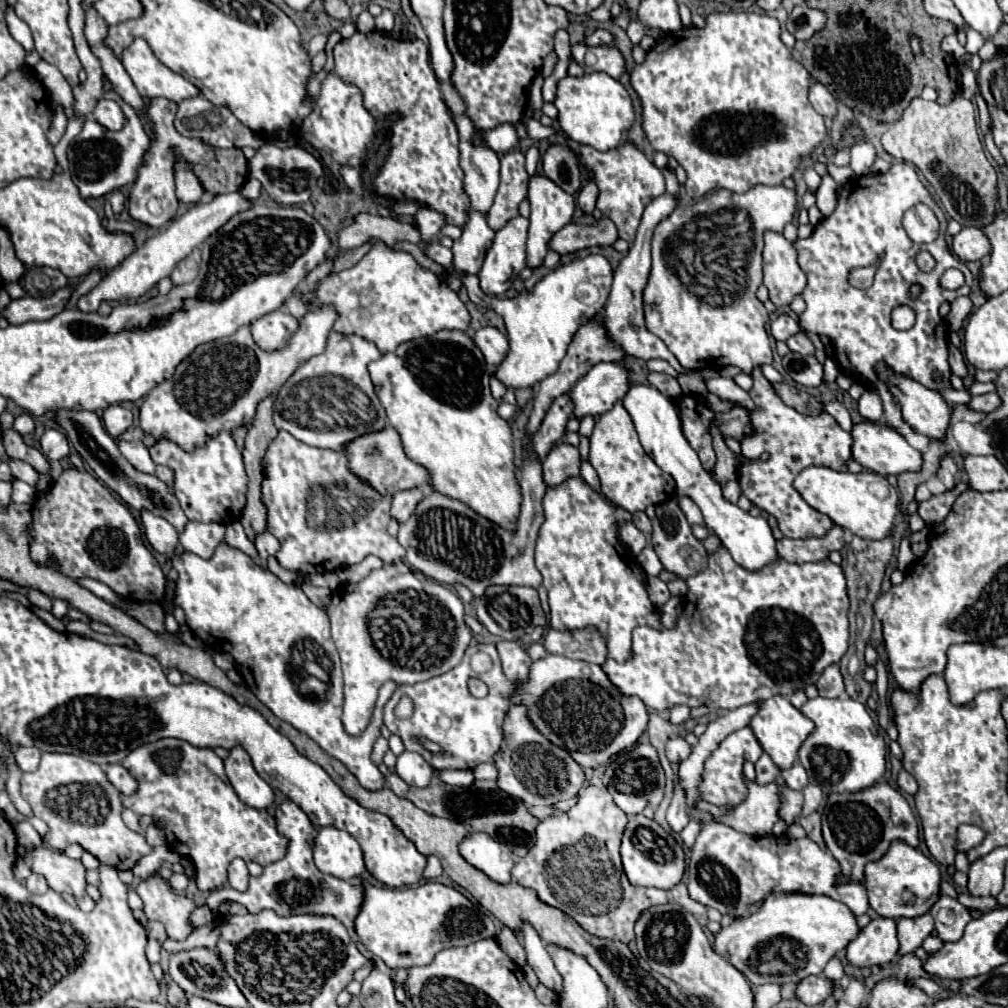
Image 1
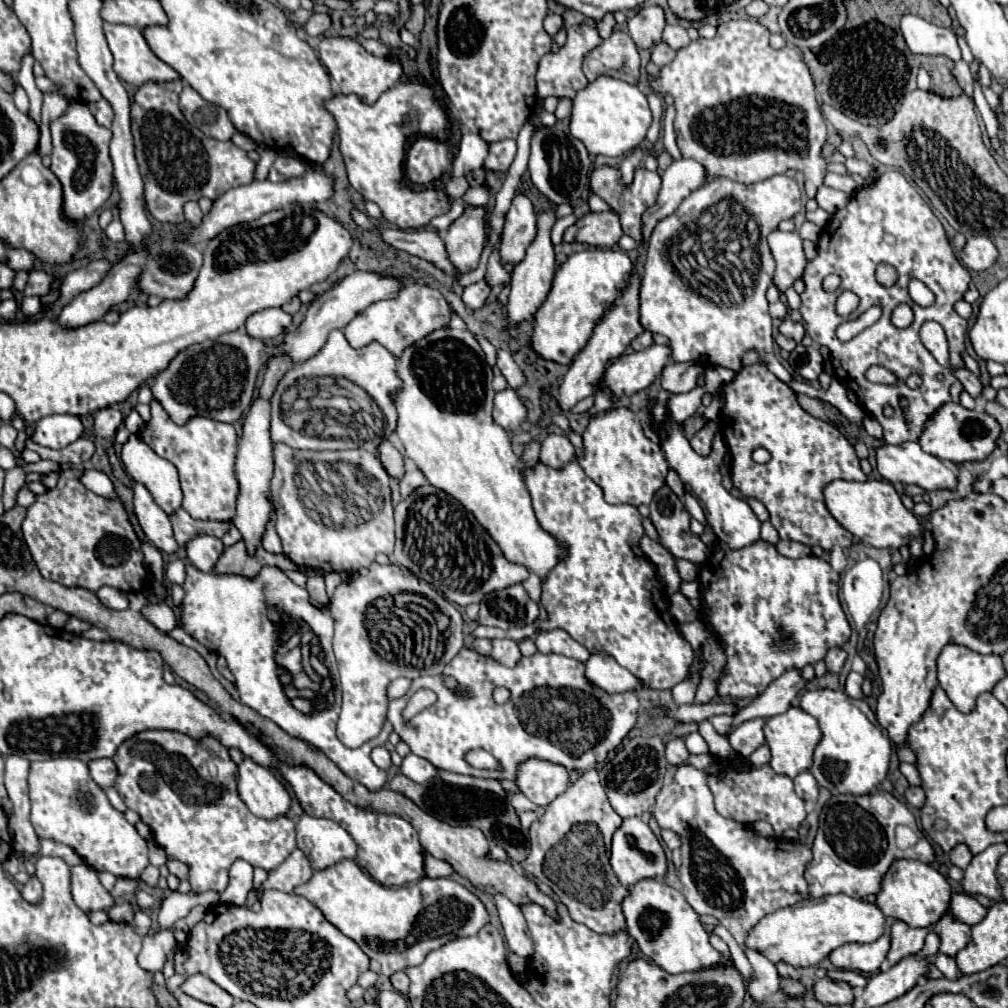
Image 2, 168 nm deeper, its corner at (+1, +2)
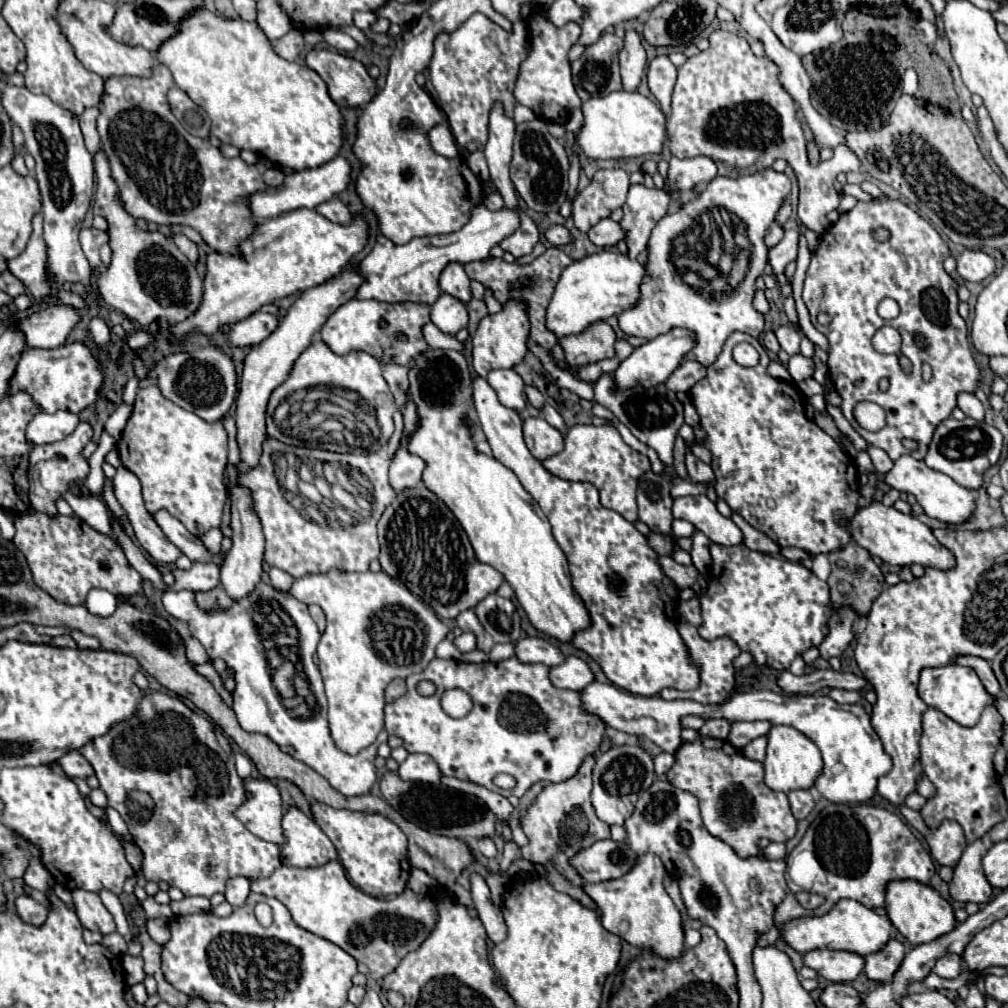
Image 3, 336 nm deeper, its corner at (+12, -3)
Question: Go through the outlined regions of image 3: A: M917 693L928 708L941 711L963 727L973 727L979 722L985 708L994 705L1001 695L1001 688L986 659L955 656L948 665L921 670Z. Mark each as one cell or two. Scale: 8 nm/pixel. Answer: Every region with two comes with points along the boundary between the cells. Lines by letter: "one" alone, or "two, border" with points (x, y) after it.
A: two, border (951, 662), (968, 666), (976, 674), (984, 688), (995, 698)

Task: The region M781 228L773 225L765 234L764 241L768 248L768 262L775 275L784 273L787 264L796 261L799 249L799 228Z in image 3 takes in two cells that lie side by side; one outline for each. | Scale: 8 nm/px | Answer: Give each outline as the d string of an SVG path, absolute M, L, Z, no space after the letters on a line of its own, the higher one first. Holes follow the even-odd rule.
M773 225L768 229L768 232L764 237L768 249L778 245L778 242L781 242L781 239L784 236L784 230L785 228L781 228L778 225Z
M796 226L792 227L793 229L785 228L781 242L768 249L768 262L771 264L775 275L784 273L787 264L797 259L800 232Z

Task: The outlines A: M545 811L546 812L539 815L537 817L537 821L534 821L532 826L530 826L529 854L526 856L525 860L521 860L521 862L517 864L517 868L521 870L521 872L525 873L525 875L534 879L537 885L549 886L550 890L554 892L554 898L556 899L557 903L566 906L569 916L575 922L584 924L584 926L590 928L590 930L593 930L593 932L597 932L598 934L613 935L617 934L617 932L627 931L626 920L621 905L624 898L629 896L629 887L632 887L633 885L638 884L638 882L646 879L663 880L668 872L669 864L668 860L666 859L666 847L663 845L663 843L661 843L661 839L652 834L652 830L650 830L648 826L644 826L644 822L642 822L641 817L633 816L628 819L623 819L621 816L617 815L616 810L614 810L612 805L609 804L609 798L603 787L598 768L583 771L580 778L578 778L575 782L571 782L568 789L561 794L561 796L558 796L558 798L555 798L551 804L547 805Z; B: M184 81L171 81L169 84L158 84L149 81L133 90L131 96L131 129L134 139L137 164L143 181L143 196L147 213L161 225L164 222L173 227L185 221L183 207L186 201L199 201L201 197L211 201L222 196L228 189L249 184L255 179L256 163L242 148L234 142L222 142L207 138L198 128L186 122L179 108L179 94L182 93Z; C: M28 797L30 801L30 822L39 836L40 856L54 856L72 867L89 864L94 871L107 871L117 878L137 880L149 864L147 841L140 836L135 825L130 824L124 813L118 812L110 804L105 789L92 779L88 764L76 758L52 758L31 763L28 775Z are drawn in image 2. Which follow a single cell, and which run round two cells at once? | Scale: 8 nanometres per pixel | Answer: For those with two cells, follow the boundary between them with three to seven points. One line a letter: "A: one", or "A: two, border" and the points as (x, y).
A: two, border (623, 819), (611, 837), (609, 863), (616, 877), (628, 887)
B: one
C: two, border (39, 839), (48, 838), (66, 843), (82, 858), (83, 862)

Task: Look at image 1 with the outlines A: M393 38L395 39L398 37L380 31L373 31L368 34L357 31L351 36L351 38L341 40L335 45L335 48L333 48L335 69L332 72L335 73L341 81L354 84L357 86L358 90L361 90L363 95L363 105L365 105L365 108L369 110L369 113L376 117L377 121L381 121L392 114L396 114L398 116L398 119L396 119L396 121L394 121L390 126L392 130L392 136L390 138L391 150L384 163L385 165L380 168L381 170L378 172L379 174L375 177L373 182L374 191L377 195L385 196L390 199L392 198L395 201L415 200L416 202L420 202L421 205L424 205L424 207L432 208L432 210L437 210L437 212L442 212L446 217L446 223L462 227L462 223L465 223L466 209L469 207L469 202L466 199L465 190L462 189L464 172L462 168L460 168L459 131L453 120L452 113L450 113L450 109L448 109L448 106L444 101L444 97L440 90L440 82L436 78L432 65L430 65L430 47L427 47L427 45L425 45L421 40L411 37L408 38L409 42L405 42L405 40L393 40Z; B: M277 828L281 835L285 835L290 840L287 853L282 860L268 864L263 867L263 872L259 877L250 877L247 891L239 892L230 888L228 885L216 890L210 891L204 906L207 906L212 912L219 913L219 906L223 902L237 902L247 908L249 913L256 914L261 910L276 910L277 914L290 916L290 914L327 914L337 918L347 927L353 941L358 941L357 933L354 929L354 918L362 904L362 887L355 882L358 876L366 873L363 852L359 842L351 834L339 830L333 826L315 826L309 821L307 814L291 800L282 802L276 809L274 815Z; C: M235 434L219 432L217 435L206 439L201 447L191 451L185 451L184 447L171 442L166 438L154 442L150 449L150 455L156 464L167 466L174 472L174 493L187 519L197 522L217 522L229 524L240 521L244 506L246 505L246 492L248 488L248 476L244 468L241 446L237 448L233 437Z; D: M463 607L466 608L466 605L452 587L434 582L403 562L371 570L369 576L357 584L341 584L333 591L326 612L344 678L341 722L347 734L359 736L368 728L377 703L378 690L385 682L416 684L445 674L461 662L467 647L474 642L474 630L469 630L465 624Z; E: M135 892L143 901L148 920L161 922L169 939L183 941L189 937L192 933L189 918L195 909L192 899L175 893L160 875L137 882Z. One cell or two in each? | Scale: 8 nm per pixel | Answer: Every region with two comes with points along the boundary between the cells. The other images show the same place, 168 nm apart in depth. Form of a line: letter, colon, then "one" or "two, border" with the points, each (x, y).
A: one
B: two, border (316, 827), (316, 833), (309, 843), (313, 864), (323, 873), (354, 882)
C: one
D: one
E: one

